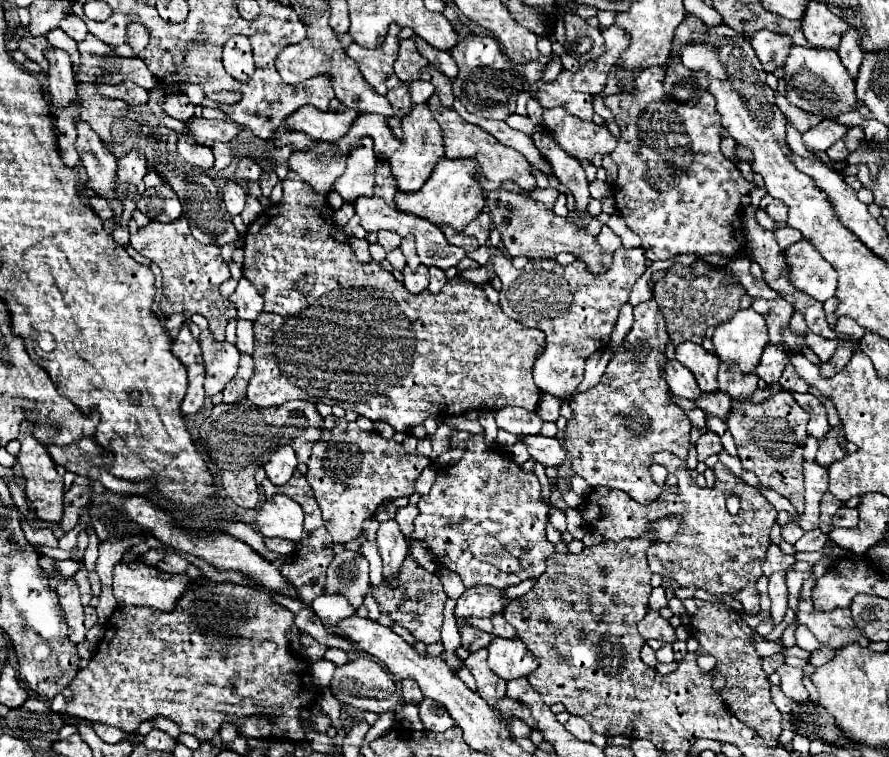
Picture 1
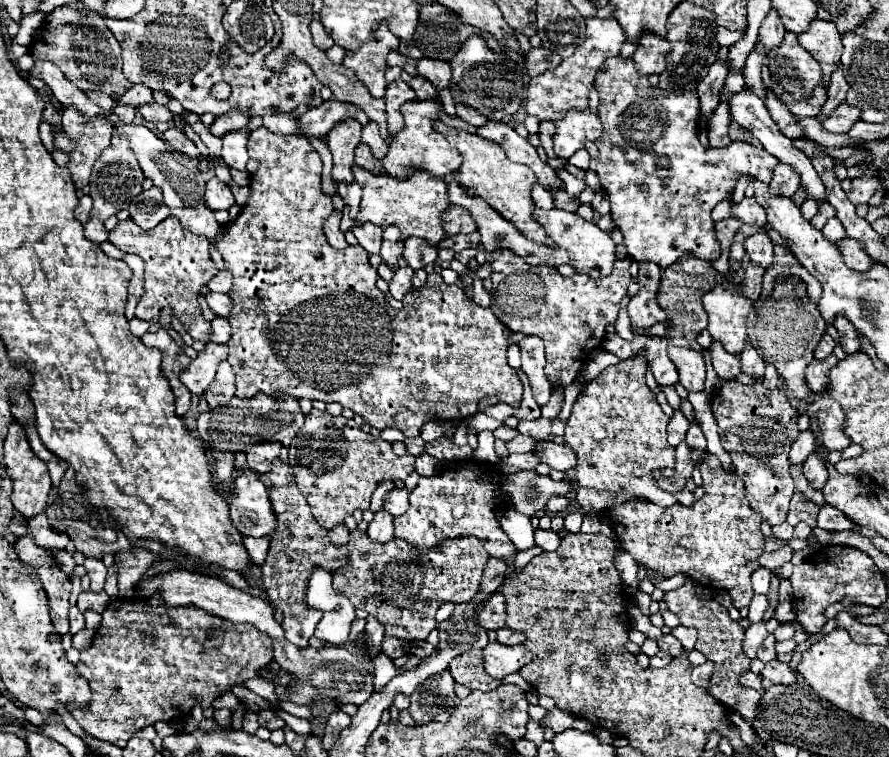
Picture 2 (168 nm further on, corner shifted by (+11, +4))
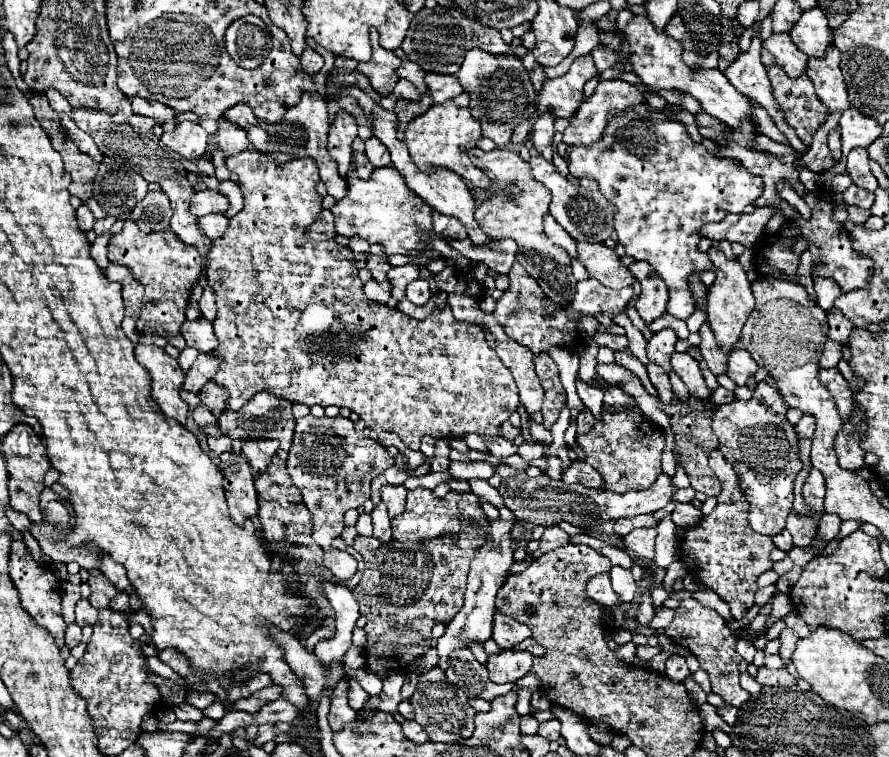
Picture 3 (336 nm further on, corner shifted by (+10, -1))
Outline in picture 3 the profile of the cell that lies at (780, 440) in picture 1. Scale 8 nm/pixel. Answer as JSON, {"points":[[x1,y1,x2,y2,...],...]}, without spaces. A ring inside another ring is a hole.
{"points":[[761,381,749,401,721,405,713,415,713,431,723,457,739,475,741,491,751,503,749,525,763,535,777,535,785,529,785,519,793,507,793,481,803,467,797,449,797,433,785,417,787,405,777,389]]}

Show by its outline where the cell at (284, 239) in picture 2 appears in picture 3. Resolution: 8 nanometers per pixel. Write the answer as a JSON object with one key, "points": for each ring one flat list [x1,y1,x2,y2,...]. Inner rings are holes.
{"points":[[247,149,247,151,241,151,239,155,225,157,225,165,229,171,239,175,239,187,241,187,241,193,245,199,245,207,239,215,235,215,229,221,227,231,219,239,213,241,213,247,207,255,205,273,207,273,209,287,215,291,215,301,217,301,217,319,213,321,213,327,215,327,215,335,217,335,219,345,213,351,213,355,221,359,221,367,215,373,213,381,227,389,227,393,229,393,227,409,231,409,231,411,241,409,259,391,267,391,267,393,273,393,281,399,291,401,291,403,303,403,307,407,311,407,311,405,347,407,353,413,357,413,359,419,363,419,365,425,369,429,373,429,375,433,381,433,381,431,397,433,399,439,415,451,419,451,419,441,425,435,431,435,435,439,455,439,455,437,463,437,467,433,477,433,479,437,497,437,499,435,499,427,511,417,513,411,517,411,519,395,517,395,517,387,515,387,511,373,507,373,507,367,503,367,499,357,487,345,485,333,477,325,455,321,449,307,435,309,427,319,417,321,417,319,401,313,399,309,391,309,387,305,367,301,367,297,363,293,363,283,357,277,359,271,355,267,351,251,343,245,337,245,335,241,315,243,315,241,305,239,307,225,311,225,315,221,315,217,319,217,319,213,321,213,321,195,315,189,315,185,319,181,319,169,313,159,309,159,309,157,307,159,291,159,283,167,277,167,273,163,273,155,265,155,265,153],[303,327,329,327,329,331,321,333,321,335,309,335,309,333,303,333]]}

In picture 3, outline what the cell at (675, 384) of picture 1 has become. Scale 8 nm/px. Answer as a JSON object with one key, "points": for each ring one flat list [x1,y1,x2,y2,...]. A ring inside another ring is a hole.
{"points":[[661,329,651,337,647,343,647,357,649,361,665,367,665,371,671,371,671,355,675,353,677,335,673,329]]}

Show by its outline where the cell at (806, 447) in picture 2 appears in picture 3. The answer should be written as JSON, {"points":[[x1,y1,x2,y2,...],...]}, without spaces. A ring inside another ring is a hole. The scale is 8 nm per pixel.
{"points":[[805,413,805,415,801,417,801,421,795,425,795,431,797,431,799,435,803,435,803,437,813,437,813,433,815,433,815,419]]}

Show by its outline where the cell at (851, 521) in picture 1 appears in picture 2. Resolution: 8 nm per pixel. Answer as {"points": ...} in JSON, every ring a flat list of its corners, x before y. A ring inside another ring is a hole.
{"points":[[822,506,818,512,818,526,822,530,830,530,830,532,840,532,840,530,852,530,854,522,846,520,846,516,842,516,842,512,838,512,838,508,830,508,830,506]]}

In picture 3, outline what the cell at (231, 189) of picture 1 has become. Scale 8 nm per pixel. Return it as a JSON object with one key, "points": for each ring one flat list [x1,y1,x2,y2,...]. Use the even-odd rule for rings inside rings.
{"points":[[213,189,197,191,191,197,191,205,189,205,189,209,195,217,203,217,203,215,209,215,209,213,225,213,227,207,229,207,227,197,223,197,221,193,213,191]]}

